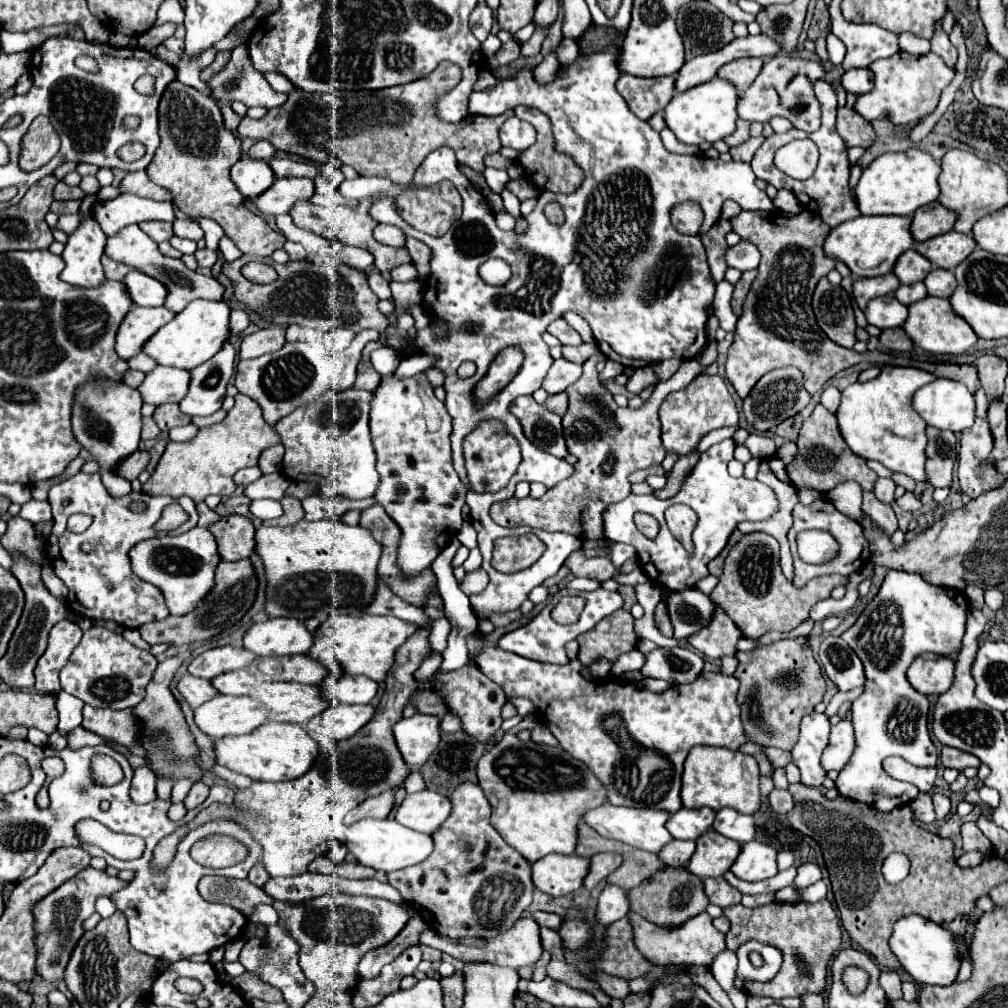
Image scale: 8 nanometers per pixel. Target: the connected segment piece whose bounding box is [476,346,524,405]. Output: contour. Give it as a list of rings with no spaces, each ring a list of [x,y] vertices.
[[[519,346],[500,351],[492,361],[488,373],[480,379],[480,385],[476,387],[476,405],[484,405],[488,397],[494,397],[498,389],[508,385],[508,381],[512,381],[512,377],[518,373],[523,361],[524,353]]]

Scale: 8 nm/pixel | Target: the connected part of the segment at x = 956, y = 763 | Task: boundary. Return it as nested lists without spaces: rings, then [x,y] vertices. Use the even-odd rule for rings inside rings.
[[[942,747],[940,759],[942,759],[944,767],[958,769],[958,771],[964,771],[966,767],[980,767],[980,761],[974,755],[958,751],[958,749],[952,749],[952,747]]]

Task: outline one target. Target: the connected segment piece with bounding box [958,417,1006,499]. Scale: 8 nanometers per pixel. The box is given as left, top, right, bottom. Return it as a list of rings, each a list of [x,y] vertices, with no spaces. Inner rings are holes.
[[[976,417],[972,429],[964,429],[964,433],[960,435],[960,453],[958,453],[960,487],[972,499],[988,489],[1002,485],[1006,479],[1006,475],[996,473],[990,465],[982,469],[982,475],[978,475],[980,461],[984,461],[990,455],[990,451],[992,451],[992,435],[988,429],[988,421]]]

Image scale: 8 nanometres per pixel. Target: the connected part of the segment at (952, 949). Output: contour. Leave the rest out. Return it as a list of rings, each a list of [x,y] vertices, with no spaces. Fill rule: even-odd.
[[[906,915],[894,923],[894,933],[890,937],[890,949],[898,957],[904,971],[916,981],[924,985],[950,985],[956,981],[960,957],[964,953],[964,945],[954,939],[950,931],[944,927],[920,917]]]

